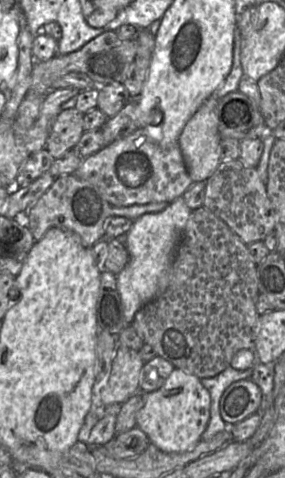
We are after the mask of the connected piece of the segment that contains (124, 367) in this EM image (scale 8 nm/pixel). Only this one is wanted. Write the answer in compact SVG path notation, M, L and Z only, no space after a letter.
M119 345L109 379L100 391L102 404L122 404L140 390L140 373L144 364L139 351Z

